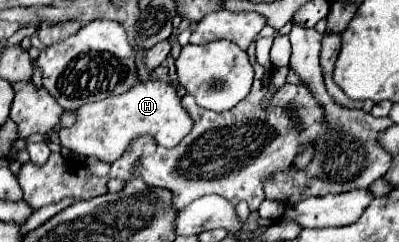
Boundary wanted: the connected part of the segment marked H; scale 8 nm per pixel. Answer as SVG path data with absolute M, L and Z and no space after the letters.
M147 80L137 82L129 92L121 96L109 96L101 102L83 104L77 110L77 122L71 128L65 128L59 132L61 146L69 148L71 152L83 154L83 156L97 156L103 162L115 162L129 144L143 134L151 134L157 144L165 148L177 146L185 134L189 134L193 128L193 118L181 104L181 96L177 94L175 86L171 82L161 80Z

